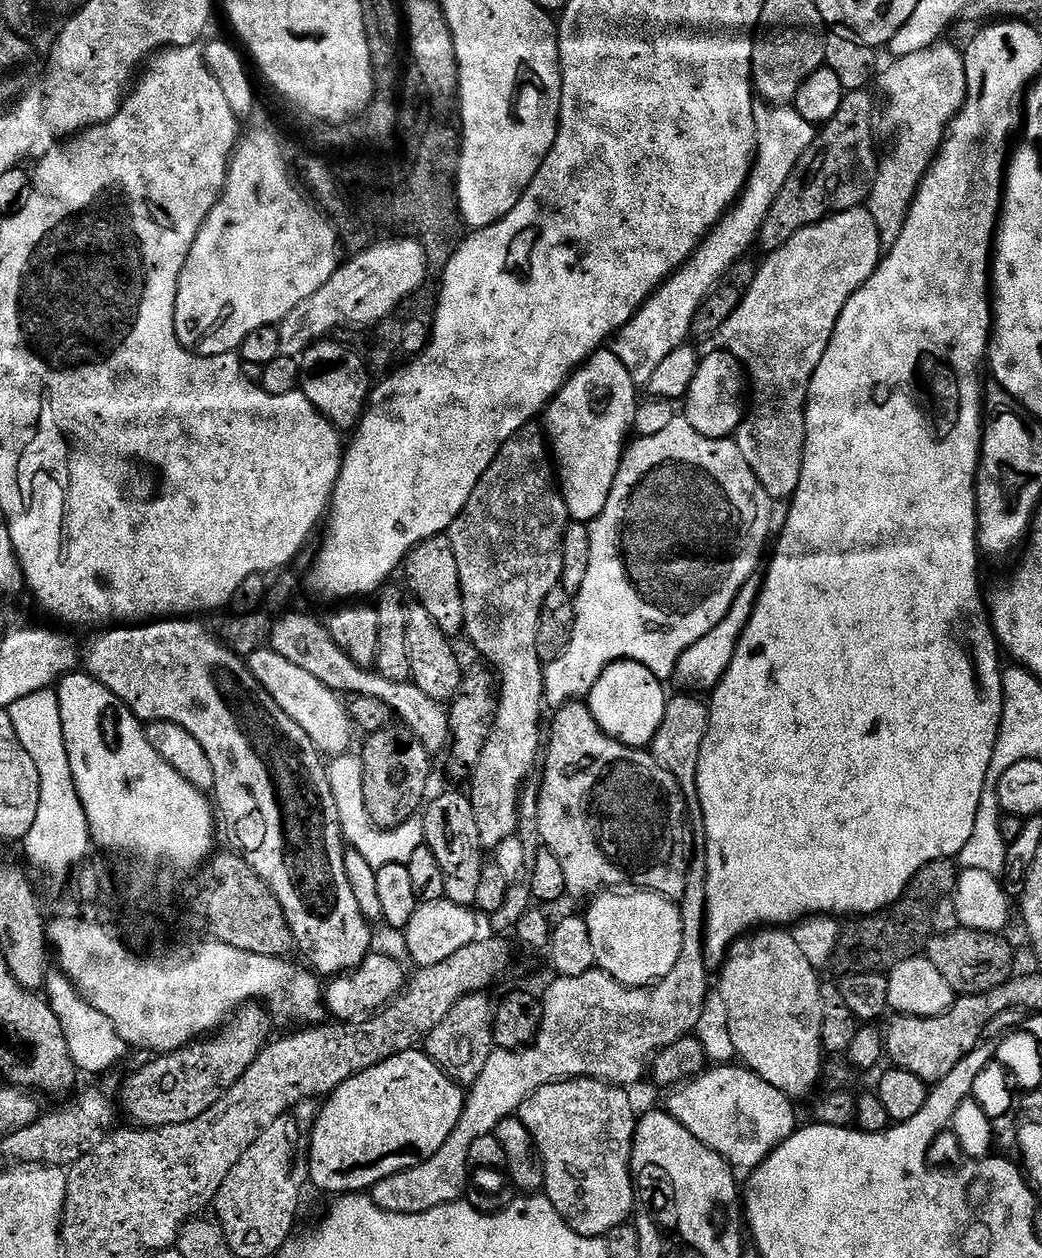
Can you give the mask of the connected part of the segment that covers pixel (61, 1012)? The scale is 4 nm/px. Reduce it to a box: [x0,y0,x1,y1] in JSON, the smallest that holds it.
[44,974,128,1072]

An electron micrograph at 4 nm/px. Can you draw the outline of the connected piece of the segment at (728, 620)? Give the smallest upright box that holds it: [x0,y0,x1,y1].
[674,579,760,694]

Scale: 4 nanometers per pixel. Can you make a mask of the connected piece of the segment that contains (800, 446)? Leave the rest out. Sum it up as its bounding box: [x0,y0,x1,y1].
[718,206,882,502]

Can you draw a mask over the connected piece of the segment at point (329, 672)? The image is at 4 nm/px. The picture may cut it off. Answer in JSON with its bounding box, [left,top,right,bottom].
[270,612,452,754]

